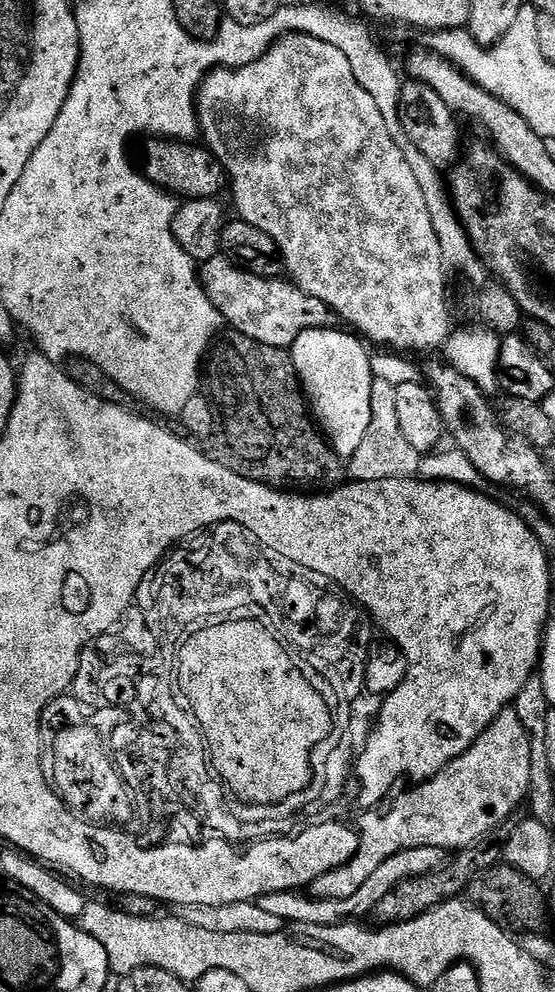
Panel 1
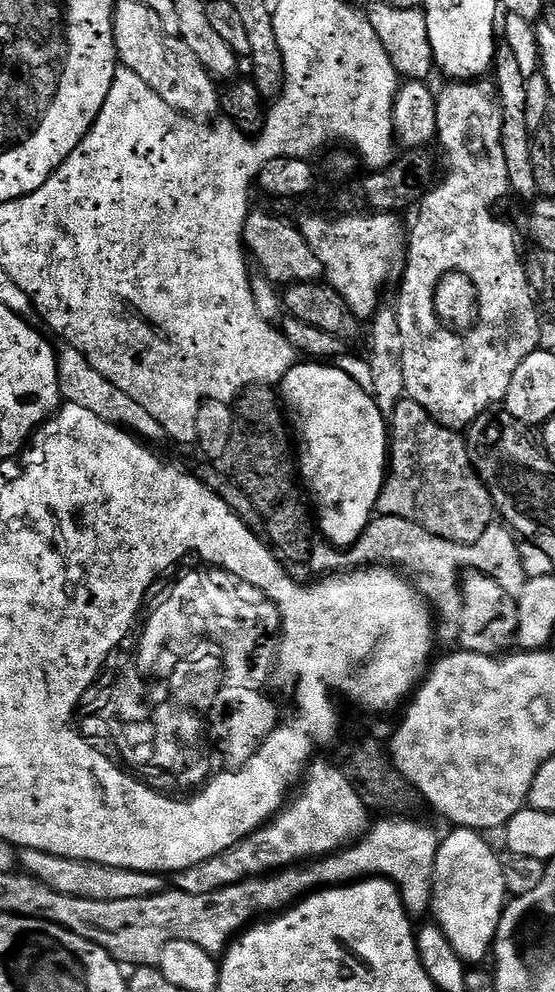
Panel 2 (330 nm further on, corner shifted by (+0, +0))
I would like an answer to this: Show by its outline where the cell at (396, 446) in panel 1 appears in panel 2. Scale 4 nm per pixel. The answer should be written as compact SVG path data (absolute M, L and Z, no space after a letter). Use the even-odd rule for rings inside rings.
M407 398L399 400L390 413L390 475L384 481L378 512L381 516L400 516L418 522L418 526L434 534L437 540L460 544L478 542L486 528L494 523L490 490L476 473L465 437Z

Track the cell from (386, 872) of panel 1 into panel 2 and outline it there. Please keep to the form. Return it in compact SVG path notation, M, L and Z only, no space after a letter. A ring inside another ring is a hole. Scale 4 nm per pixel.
M313 759L302 780L304 789L295 793L296 800L295 796L289 799L267 824L237 842L230 850L208 860L200 860L198 866L190 866L185 872L175 873L175 887L186 894L210 894L250 876L271 874L301 862L311 862L356 843L369 831L370 809L345 770L333 761L332 764L328 760Z

